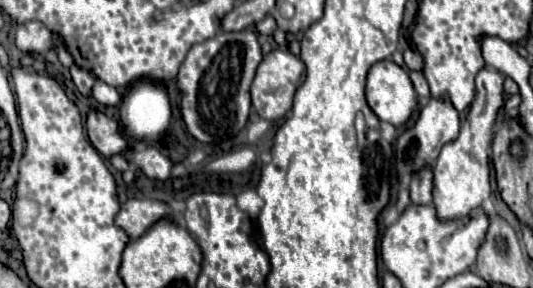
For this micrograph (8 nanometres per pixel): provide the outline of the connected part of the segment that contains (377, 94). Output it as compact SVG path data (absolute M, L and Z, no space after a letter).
M381 60L367 74L367 104L381 122L403 126L417 106L417 92L401 66Z

